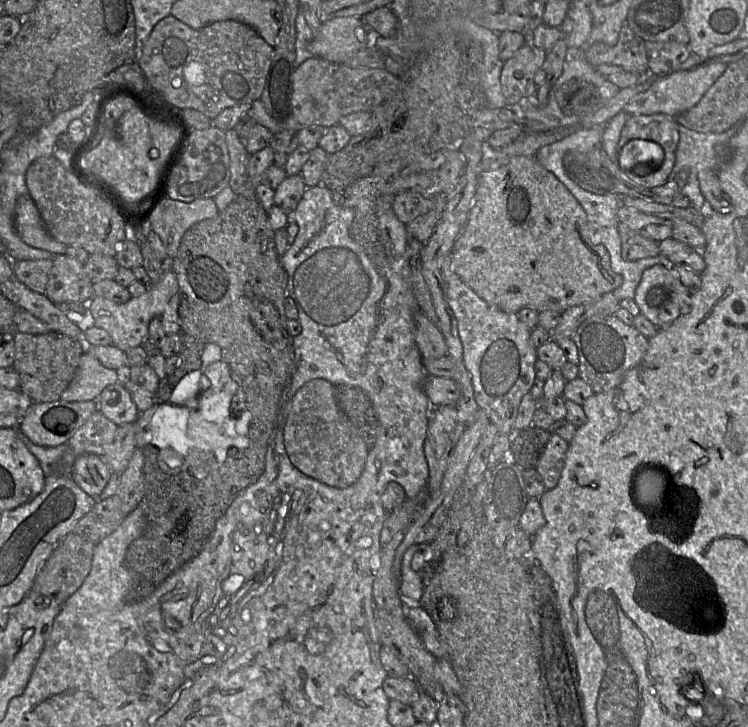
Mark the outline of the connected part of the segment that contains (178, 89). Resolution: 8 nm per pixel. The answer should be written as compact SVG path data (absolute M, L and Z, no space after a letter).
M172 15L161 19L151 31L146 42L140 47L138 54L138 64L147 80L149 87L158 92L163 99L169 104L174 105L179 110L190 108L205 114L208 118L213 120L223 110L241 104L251 104L253 101L261 98L266 76L270 67L271 57L273 54L273 47L269 45L251 26L237 20L222 20L213 22L203 28L194 29L178 20Z

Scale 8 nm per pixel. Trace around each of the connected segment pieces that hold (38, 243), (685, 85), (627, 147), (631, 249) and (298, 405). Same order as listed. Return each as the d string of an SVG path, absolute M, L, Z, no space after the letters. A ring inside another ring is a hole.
M29 192L28 195L18 198L14 211L15 228L24 243L33 248L47 250L54 255L66 254L67 246L49 234Z
M709 62L689 70L674 70L664 76L657 76L650 87L635 96L623 109L629 115L652 115L662 113L677 117L694 107L725 72L726 63Z
M635 139L627 142L618 154L618 164L621 170L630 171L639 164L636 175L646 176L647 170L650 173L657 171L664 160L663 148L656 142L642 139ZM642 163L648 166L642 169Z
M618 223L618 232L621 239L621 256L625 261L660 255L659 242L642 237L623 223Z
M323 379L305 383L294 394L284 428L286 452L304 475L336 488L347 488L361 476L369 448L337 403L335 388Z

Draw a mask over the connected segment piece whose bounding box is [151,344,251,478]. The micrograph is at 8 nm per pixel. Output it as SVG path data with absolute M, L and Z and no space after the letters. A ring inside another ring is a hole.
M207 344L202 352L202 367L184 376L173 390L167 403L157 404L151 419L151 444L157 448L170 448L182 458L182 471L200 478L206 467L205 456L222 465L227 458L229 447L246 449L250 444L249 426L251 413L244 411L240 415L231 409L232 398L239 391L239 385L230 375L230 367L221 358L214 344ZM204 390L203 399L196 409L177 407L176 404L194 397Z

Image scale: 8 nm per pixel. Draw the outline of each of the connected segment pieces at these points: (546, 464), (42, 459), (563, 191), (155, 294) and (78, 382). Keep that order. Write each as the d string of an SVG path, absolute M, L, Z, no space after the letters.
M553 433L539 457L535 470L547 490L555 488L559 482L568 447L561 436Z
M18 431L18 436L26 448L39 461L45 477L50 474L68 474L72 477L73 465L77 456L67 443L58 446L44 447L34 444L20 431Z
M514 157L506 165L484 171L480 174L467 222L454 244L451 256L452 271L469 288L486 302L509 313L517 313L524 307L533 308L538 312L554 310L563 313L570 307L589 303L606 293L612 293L623 282L622 276L612 271L609 253L606 248L602 244L593 244L591 242L587 215L582 206L559 180L538 162L536 157Z
M172 270L163 272L157 282L152 282L147 291L139 297L132 297L124 304L114 303L106 298L94 296L88 302L92 315L93 326L105 330L112 340L112 345L122 351L141 346L148 334L148 326L153 318L160 318L167 303L175 294L179 293L179 284Z
M86 350L80 358L74 379L62 393L60 400L64 402L95 401L107 386L122 382L122 379L122 371L104 367Z

